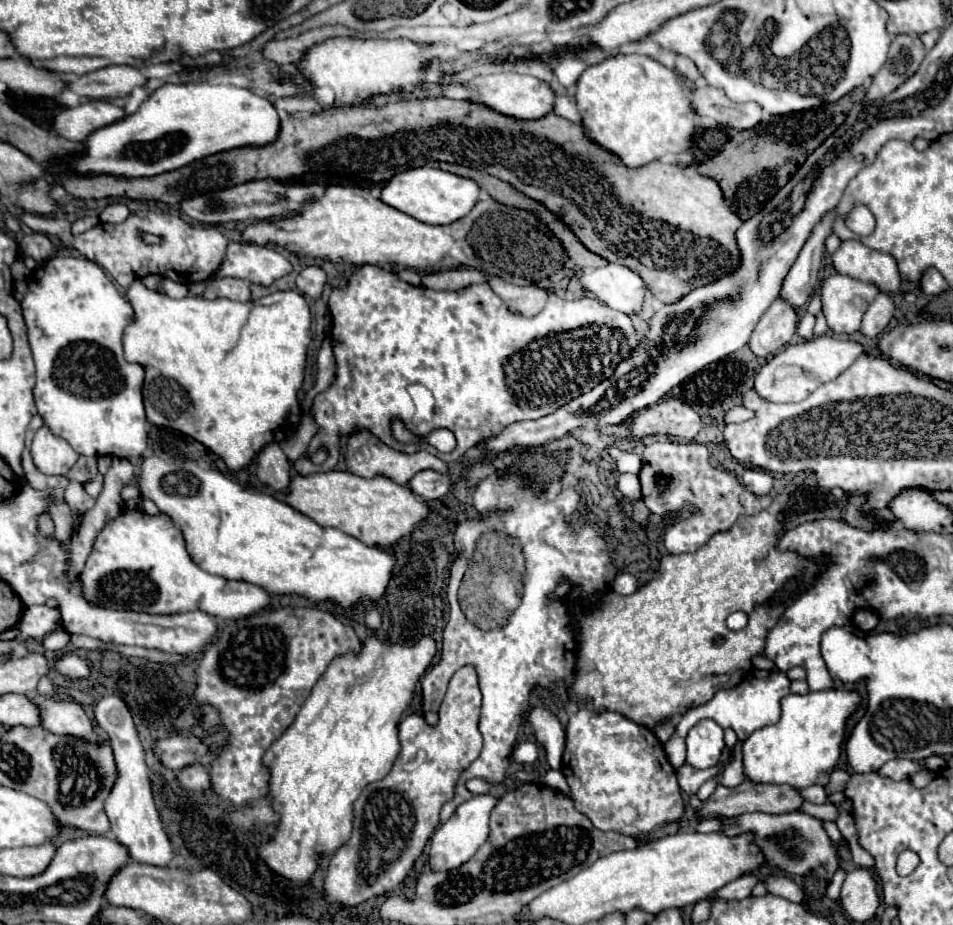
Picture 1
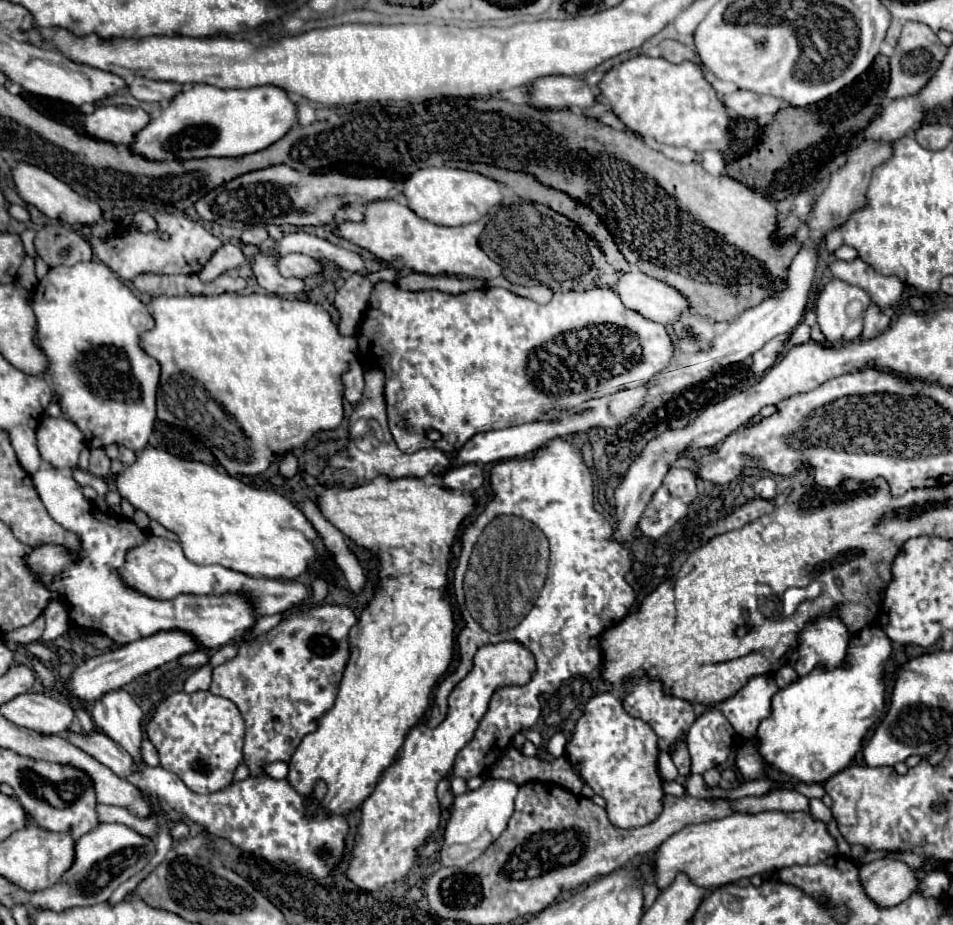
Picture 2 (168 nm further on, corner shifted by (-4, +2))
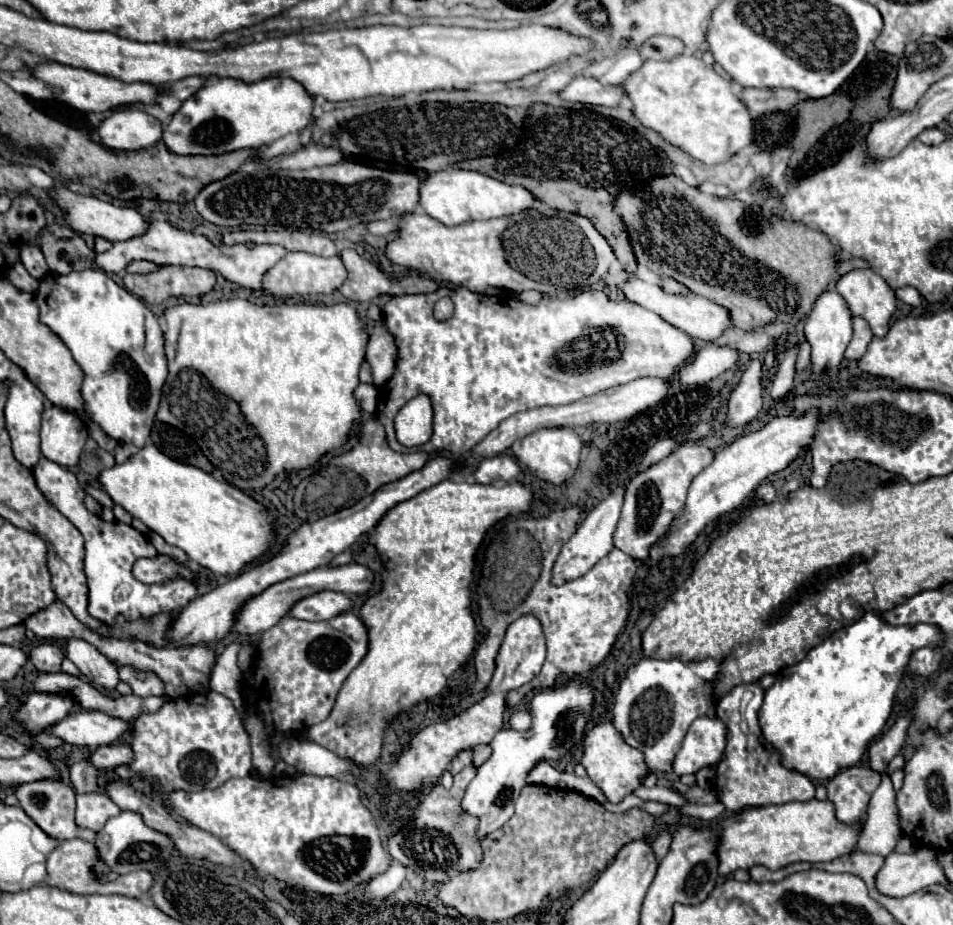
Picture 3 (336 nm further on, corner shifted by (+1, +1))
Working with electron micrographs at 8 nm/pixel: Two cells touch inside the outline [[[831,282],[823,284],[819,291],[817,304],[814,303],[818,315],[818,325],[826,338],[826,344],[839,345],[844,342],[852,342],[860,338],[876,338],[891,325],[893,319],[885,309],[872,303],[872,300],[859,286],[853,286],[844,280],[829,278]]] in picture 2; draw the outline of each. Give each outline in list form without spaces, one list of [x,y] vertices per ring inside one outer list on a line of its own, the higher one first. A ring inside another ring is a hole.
[[[834,277],[829,280],[831,282],[827,286],[823,284],[819,288],[821,294],[817,298],[817,304],[814,303],[818,315],[818,325],[826,338],[826,344],[839,345],[860,339],[864,326],[864,313],[872,304],[869,294],[859,286],[853,286],[844,280]]]
[[[872,303],[867,308],[864,313],[864,326],[861,338],[876,338],[876,336],[887,330],[893,319],[885,311],[885,309],[880,309],[879,306],[875,305],[875,303]]]

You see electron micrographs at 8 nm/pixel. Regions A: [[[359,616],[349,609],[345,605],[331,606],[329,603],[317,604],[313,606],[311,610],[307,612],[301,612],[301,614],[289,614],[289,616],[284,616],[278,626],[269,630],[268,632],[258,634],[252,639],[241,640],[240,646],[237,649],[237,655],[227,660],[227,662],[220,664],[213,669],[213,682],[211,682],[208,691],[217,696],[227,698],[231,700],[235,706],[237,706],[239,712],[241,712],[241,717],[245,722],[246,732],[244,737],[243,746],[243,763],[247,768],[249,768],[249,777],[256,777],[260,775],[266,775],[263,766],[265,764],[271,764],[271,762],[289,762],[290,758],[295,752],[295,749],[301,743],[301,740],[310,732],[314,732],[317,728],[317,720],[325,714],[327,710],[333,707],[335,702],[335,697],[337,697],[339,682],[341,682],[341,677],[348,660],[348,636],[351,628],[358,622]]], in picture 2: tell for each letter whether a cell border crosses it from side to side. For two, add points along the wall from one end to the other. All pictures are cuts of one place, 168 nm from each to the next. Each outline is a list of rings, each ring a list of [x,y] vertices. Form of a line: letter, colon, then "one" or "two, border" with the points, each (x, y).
A: one

